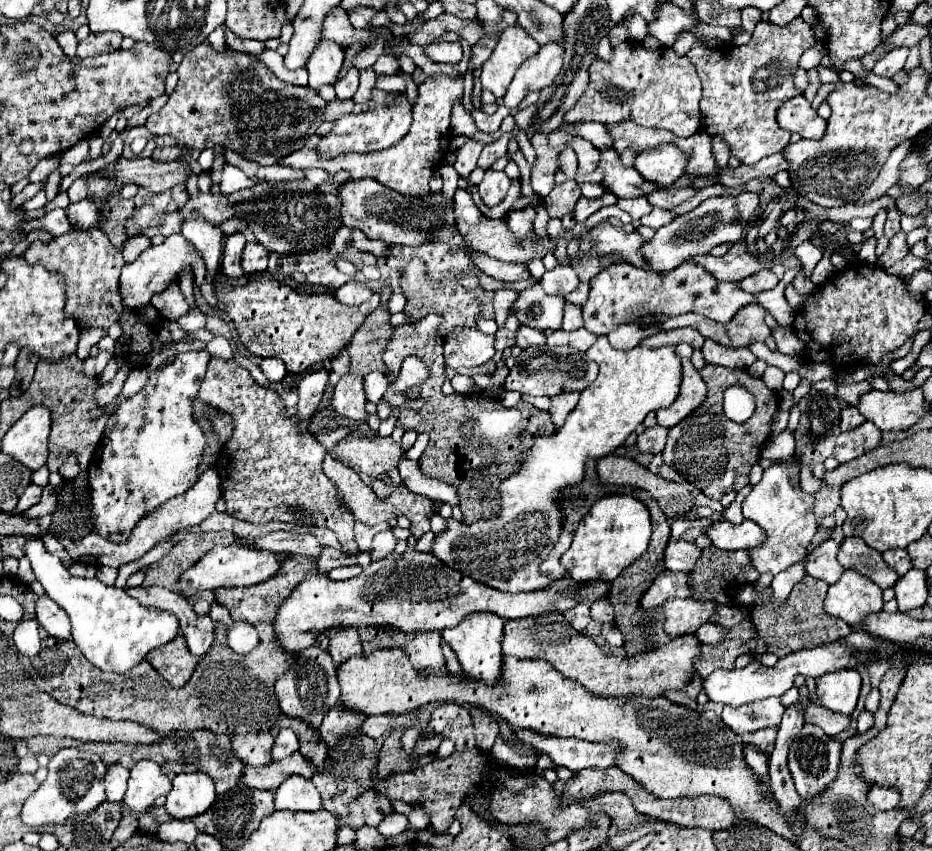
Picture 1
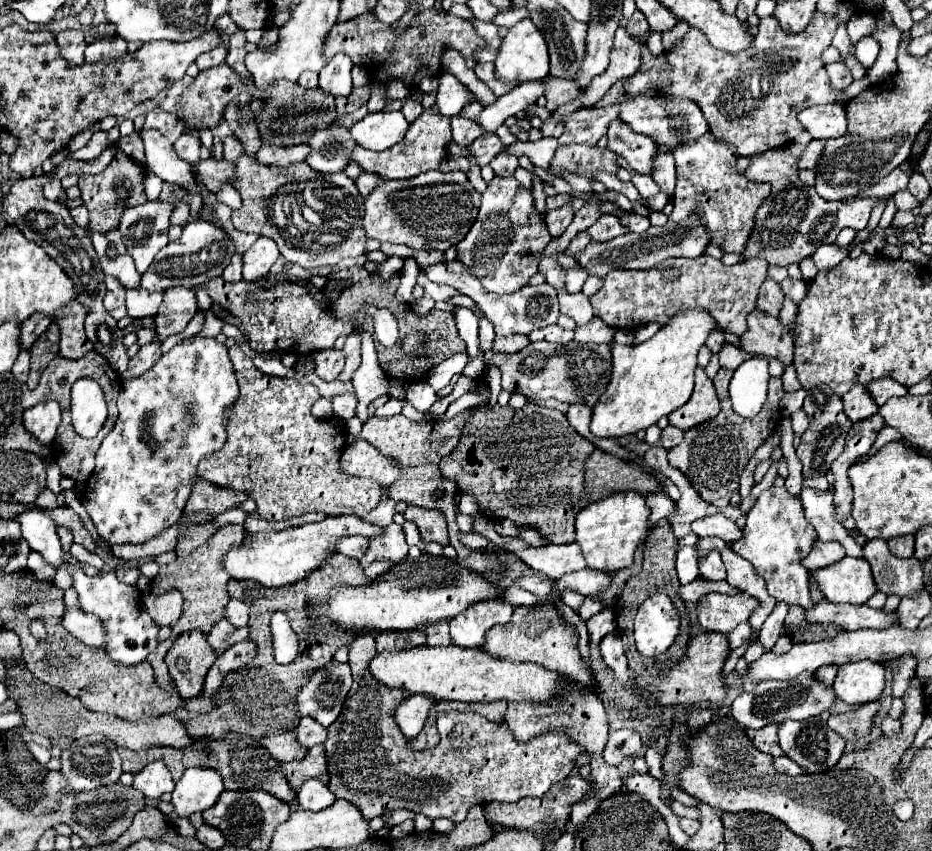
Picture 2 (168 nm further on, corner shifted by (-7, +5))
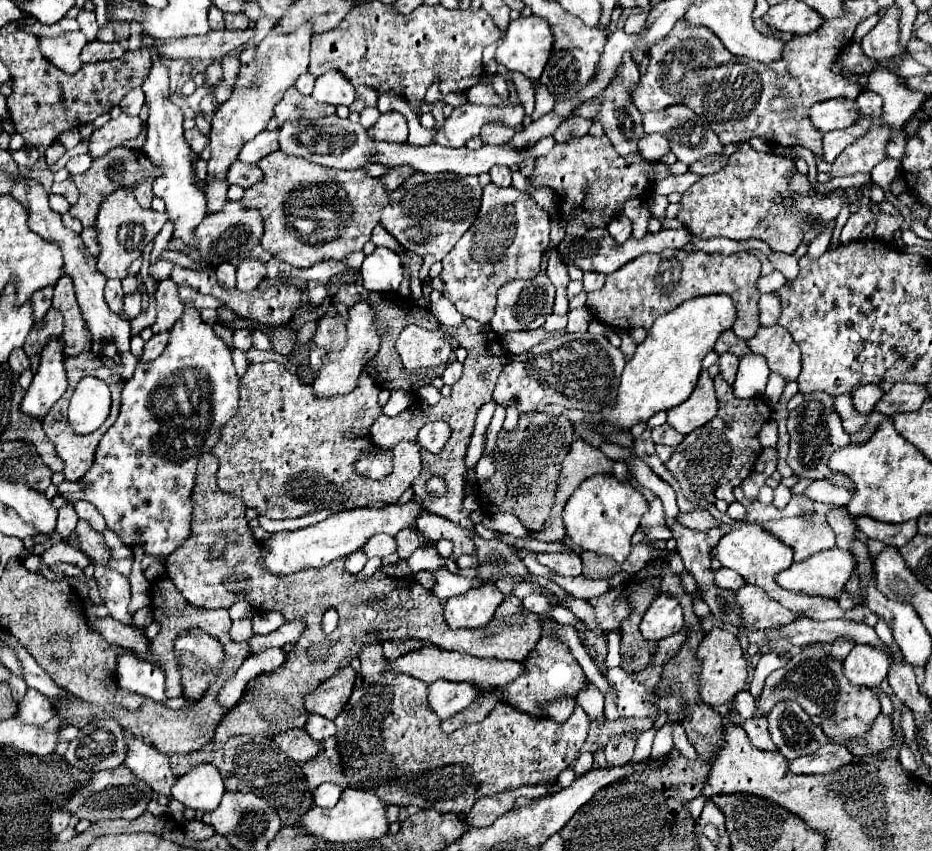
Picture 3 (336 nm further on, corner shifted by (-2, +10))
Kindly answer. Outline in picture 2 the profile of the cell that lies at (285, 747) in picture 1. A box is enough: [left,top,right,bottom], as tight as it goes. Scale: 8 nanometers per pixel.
[296,718,326,748]

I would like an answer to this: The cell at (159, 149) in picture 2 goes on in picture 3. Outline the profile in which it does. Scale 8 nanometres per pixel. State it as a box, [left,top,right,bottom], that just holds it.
[89,113,143,157]

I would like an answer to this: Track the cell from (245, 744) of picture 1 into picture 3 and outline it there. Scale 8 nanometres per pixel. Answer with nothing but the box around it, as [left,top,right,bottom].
[273,729,321,763]

